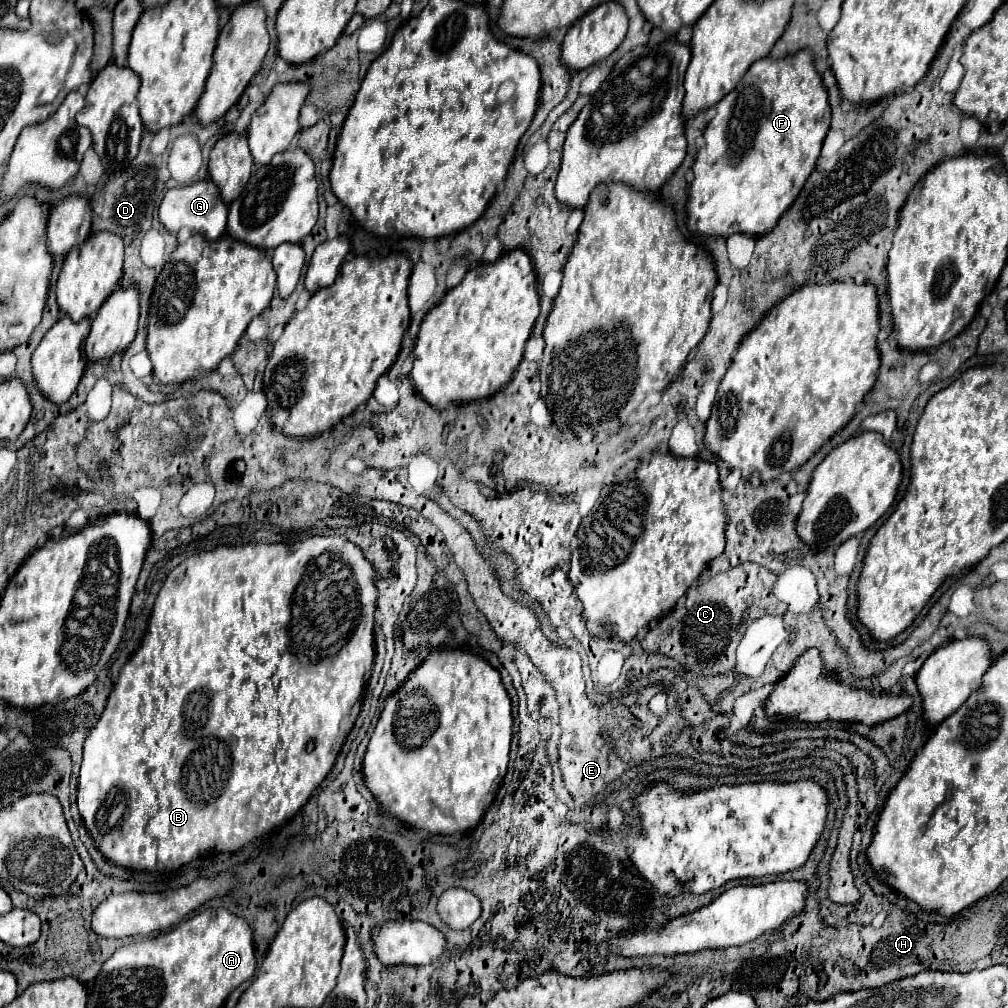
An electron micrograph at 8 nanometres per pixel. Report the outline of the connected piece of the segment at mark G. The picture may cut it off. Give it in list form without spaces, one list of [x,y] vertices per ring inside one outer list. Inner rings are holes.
[[[210,179],[192,183],[188,187],[168,189],[162,203],[160,203],[160,209],[158,209],[160,223],[172,235],[178,235],[184,227],[188,227],[192,233],[200,233],[208,239],[220,239],[224,235],[224,231],[226,231],[226,213],[228,213],[228,207],[222,201],[216,183],[212,183]]]

